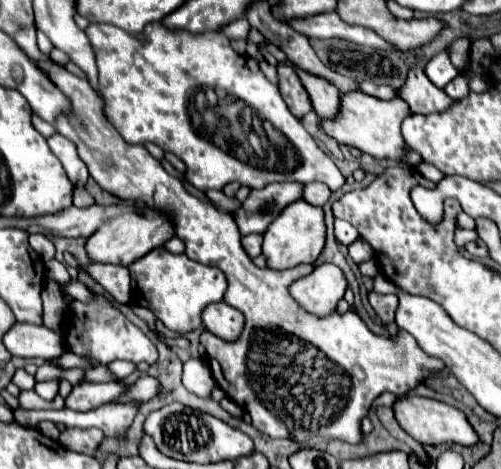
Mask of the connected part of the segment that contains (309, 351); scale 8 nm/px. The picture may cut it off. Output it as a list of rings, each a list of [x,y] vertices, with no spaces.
[[[50,60],[38,62],[38,68],[70,100],[70,112],[58,116],[54,128],[58,134],[66,136],[68,140],[76,144],[78,156],[84,160],[90,176],[104,190],[108,190],[110,194],[118,198],[142,200],[156,210],[168,212],[174,220],[176,236],[186,244],[186,256],[200,264],[216,266],[226,274],[228,288],[226,288],[224,302],[244,314],[244,320],[246,320],[244,330],[240,338],[234,342],[222,340],[204,331],[200,336],[200,342],[206,348],[208,362],[214,362],[216,368],[230,368],[230,398],[246,412],[250,410],[252,426],[256,430],[260,430],[262,434],[270,438],[288,438],[294,442],[314,438],[316,434],[322,438],[358,444],[362,440],[360,420],[368,416],[368,410],[374,398],[378,398],[382,392],[404,396],[406,392],[414,390],[418,384],[426,382],[428,378],[438,376],[444,370],[442,360],[436,360],[424,354],[418,348],[416,340],[404,330],[400,330],[398,336],[386,338],[386,336],[378,336],[372,330],[368,330],[368,326],[362,322],[362,318],[354,310],[348,310],[344,314],[334,310],[328,316],[316,316],[316,314],[306,312],[290,296],[288,286],[296,282],[298,278],[309,275],[314,269],[313,265],[300,264],[298,268],[290,268],[286,272],[270,272],[270,270],[254,266],[250,256],[240,246],[240,232],[238,232],[238,226],[234,224],[234,218],[228,212],[222,212],[214,208],[212,204],[202,202],[196,196],[192,196],[178,178],[170,176],[162,168],[162,164],[150,156],[150,152],[144,146],[126,144],[120,132],[104,116],[102,96],[96,94],[90,88],[90,84],[86,84],[84,78],[70,74],[68,70],[64,70],[64,66],[50,62]]]

